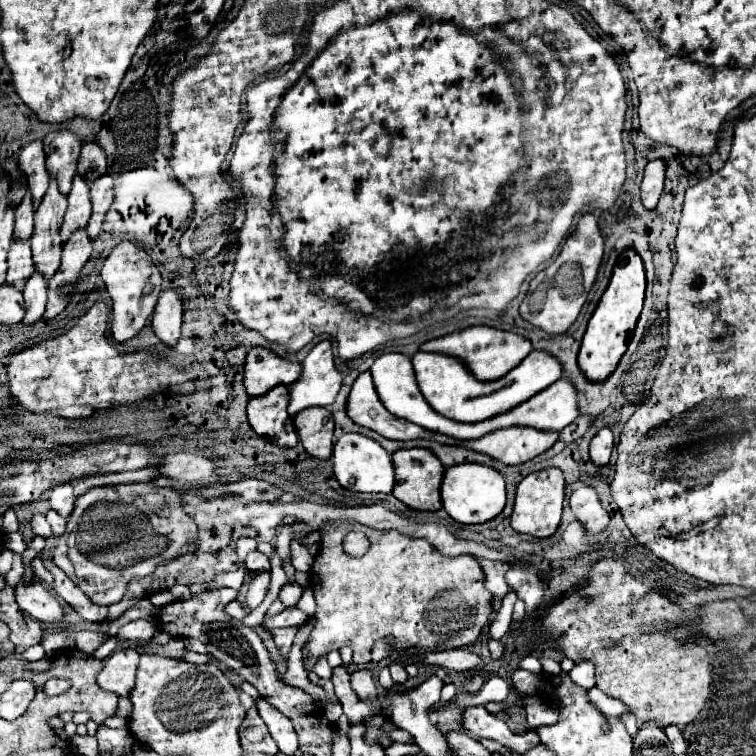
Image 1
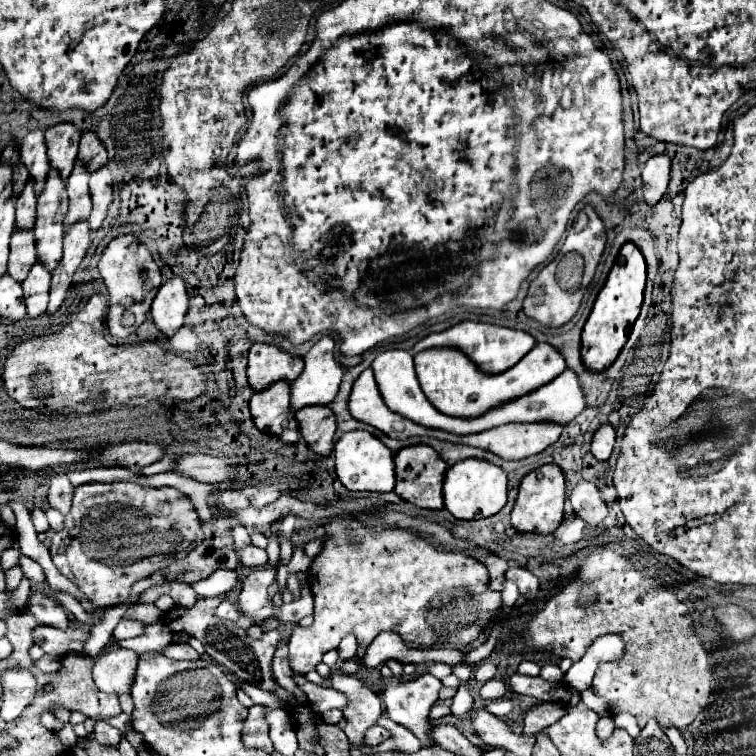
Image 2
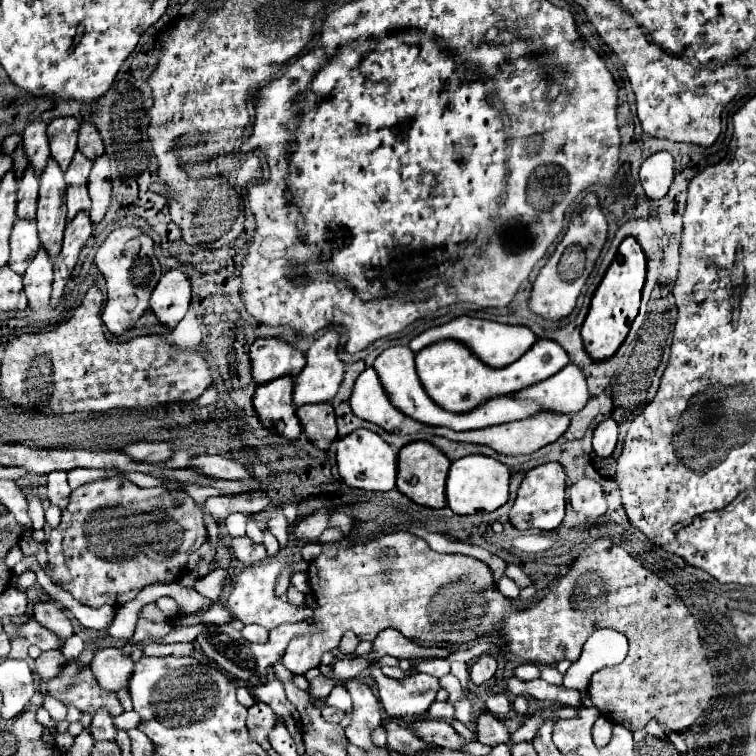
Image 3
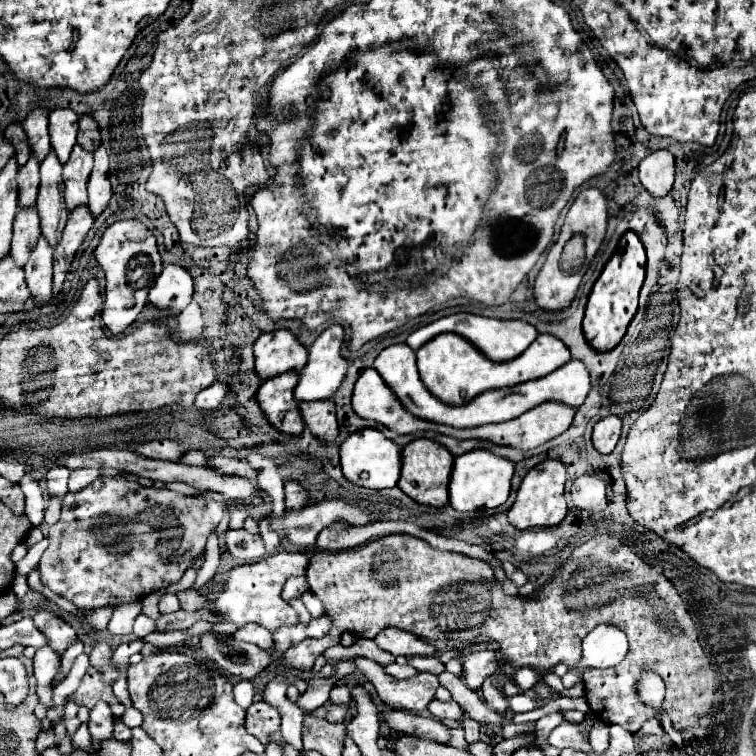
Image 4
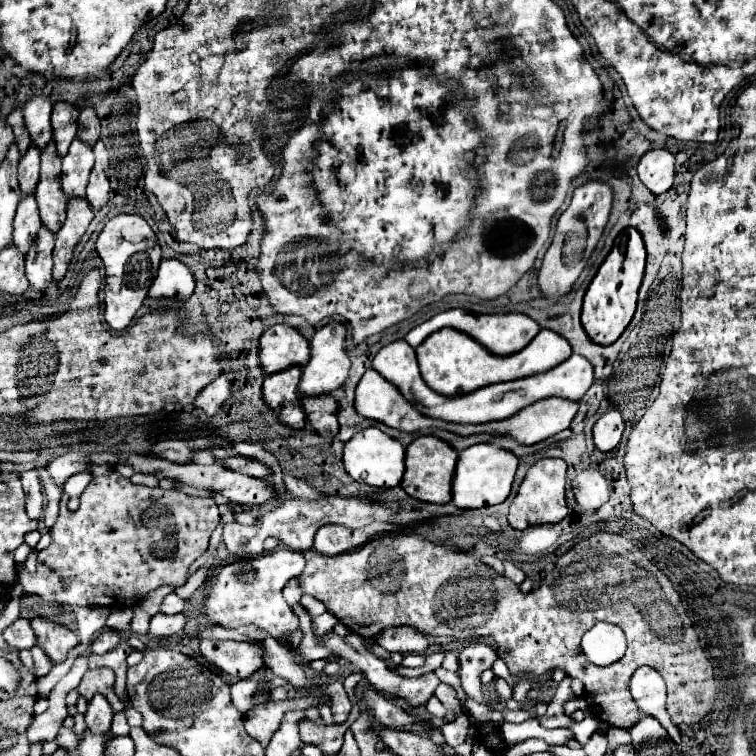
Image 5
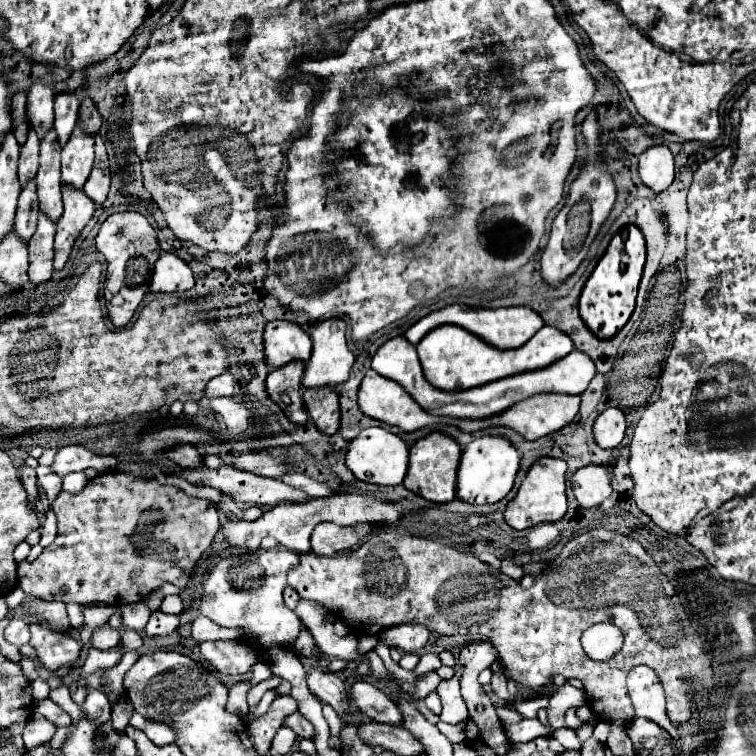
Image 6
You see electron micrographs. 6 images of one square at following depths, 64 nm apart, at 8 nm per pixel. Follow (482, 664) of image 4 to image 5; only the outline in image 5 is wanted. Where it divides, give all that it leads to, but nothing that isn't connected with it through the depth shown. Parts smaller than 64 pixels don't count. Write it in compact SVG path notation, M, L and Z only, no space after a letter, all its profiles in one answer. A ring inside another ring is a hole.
M470 644L460 652L460 669L458 676L462 682L462 690L466 692L468 698L488 704L484 694L482 694L482 684L480 684L480 674L488 668L492 668L498 654L492 646L486 644Z

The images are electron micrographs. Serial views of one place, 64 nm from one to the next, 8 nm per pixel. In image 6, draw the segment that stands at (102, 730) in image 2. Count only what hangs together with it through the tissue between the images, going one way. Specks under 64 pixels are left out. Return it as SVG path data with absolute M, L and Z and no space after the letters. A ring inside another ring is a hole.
M96 688L88 690L82 710L94 724L102 724L102 722L110 720L110 700L104 692L100 692Z

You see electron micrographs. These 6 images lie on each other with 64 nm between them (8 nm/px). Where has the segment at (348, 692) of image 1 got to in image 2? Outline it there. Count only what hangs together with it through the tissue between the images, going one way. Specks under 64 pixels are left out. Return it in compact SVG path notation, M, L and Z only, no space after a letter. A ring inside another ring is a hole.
M338 672L332 674L332 688L348 696L348 706L344 708L344 718L348 720L348 724L344 732L350 744L362 746L366 730L372 728L382 714L380 698L356 676L346 676Z

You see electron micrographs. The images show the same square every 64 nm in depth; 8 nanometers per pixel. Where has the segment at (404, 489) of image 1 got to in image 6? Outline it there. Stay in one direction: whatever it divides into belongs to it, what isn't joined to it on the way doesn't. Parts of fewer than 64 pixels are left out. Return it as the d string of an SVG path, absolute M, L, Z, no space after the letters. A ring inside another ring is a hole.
M432 432L424 438L420 438L410 448L410 466L408 474L404 478L404 486L418 496L430 500L430 502L450 502L456 498L456 470L460 464L460 444L442 432Z

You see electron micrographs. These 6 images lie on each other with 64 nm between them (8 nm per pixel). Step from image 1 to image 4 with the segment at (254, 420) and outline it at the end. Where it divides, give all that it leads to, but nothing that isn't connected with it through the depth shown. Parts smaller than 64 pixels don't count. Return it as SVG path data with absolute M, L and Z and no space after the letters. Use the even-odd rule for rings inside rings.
M294 370L278 374L262 382L256 398L268 420L282 432L300 434L304 430L302 414L298 412L298 402L294 400L294 388L298 384L298 374Z

